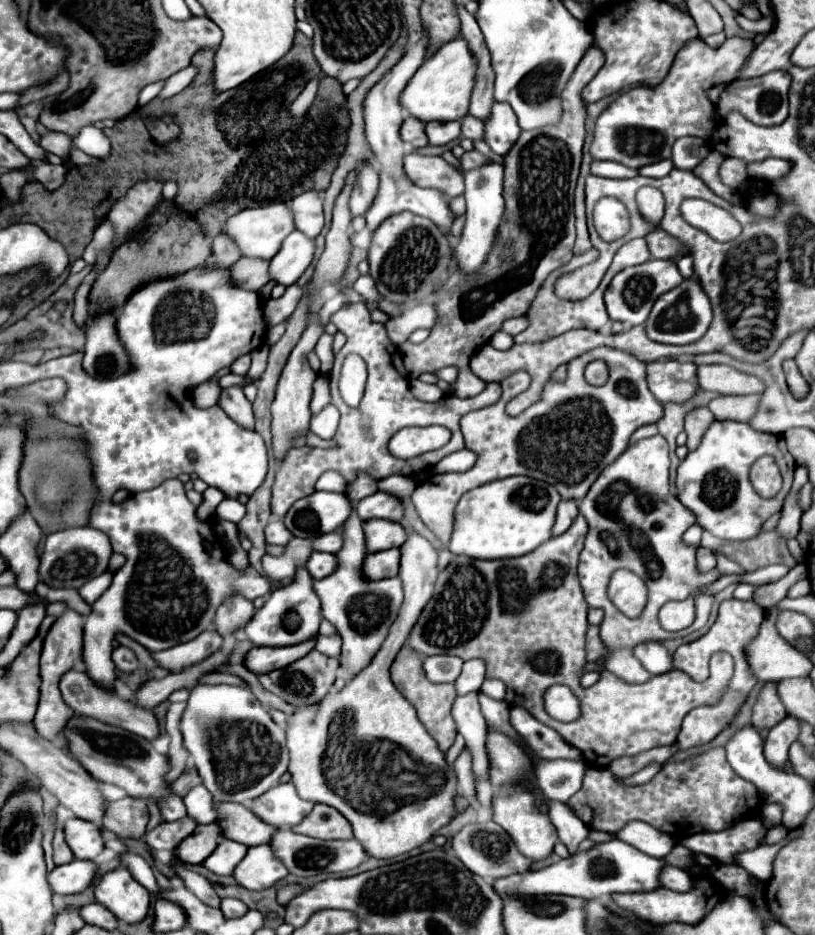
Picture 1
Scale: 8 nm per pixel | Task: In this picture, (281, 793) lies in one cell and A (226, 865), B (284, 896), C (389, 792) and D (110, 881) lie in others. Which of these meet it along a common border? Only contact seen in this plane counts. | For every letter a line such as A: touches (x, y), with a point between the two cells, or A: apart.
A: apart
B: apart
C: touches (298, 793)
D: apart

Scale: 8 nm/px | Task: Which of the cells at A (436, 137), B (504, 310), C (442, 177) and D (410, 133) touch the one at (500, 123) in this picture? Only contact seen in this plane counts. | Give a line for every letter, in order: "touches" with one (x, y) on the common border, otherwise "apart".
A: apart
B: touches (513, 144)
C: apart
D: apart

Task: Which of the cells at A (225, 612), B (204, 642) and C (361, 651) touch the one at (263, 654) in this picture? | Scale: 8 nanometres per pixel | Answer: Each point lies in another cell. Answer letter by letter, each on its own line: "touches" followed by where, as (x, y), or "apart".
A: apart
B: apart
C: apart

